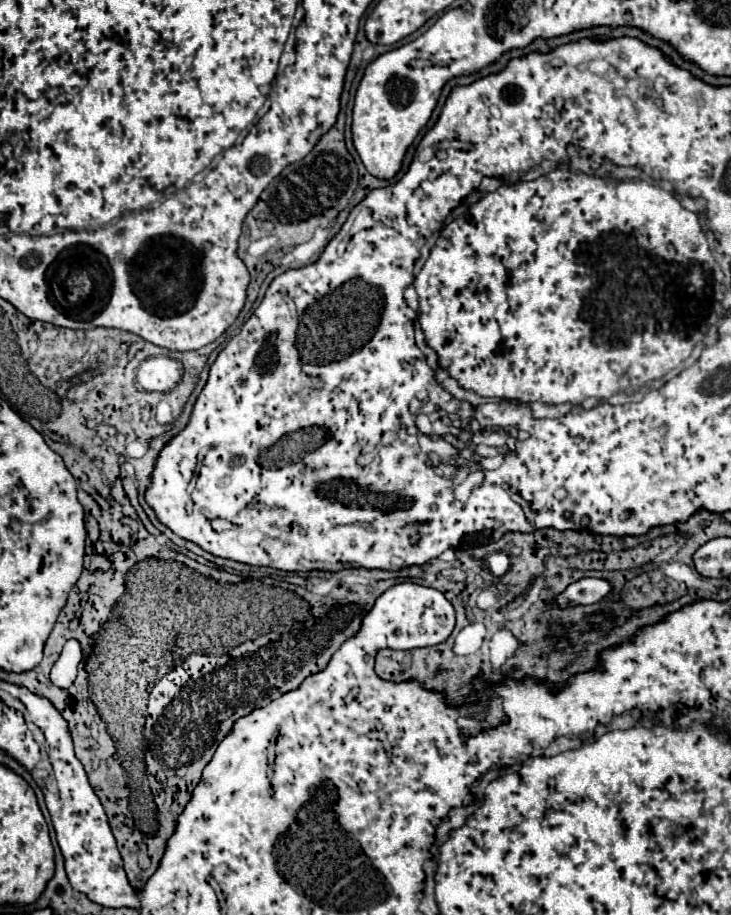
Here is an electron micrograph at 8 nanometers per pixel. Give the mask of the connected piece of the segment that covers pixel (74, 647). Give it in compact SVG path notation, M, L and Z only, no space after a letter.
M75 639L70 640L70 645L62 651L62 674L60 674L60 684L55 684L59 688L67 688L78 672L78 665L83 661L83 651L81 645Z

